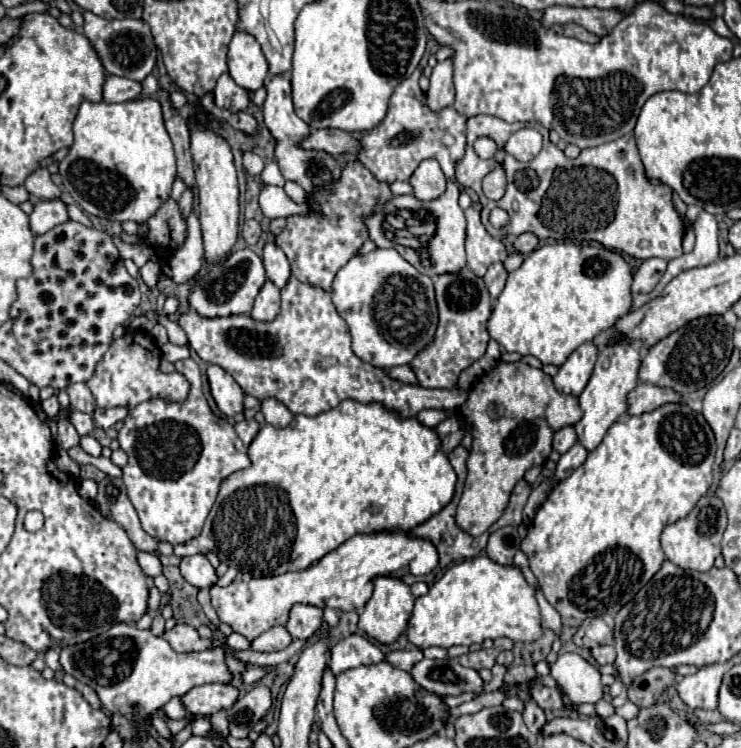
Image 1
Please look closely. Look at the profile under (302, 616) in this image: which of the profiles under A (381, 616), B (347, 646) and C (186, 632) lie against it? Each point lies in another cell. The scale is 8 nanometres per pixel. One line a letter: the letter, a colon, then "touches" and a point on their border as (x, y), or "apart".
A: apart
B: apart
C: apart

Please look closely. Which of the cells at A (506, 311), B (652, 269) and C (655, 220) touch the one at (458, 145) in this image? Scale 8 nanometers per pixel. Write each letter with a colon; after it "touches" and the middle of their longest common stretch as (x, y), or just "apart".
A: apart
B: apart
C: touches (465, 149)

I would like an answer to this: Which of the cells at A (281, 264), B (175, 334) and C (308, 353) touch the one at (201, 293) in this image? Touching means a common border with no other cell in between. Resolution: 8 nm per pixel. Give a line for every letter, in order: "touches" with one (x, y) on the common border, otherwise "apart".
A: touches (263, 266)
B: apart
C: touches (217, 316)

